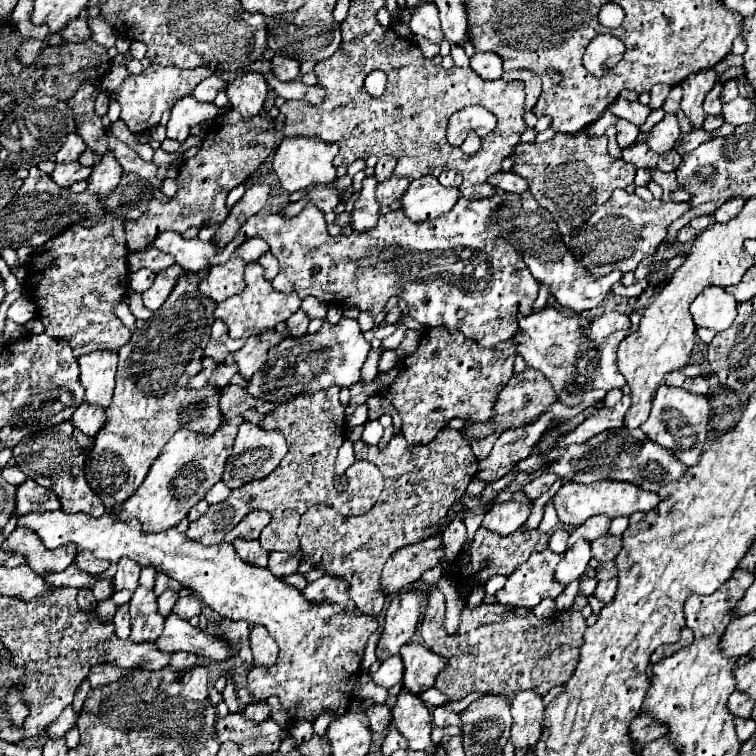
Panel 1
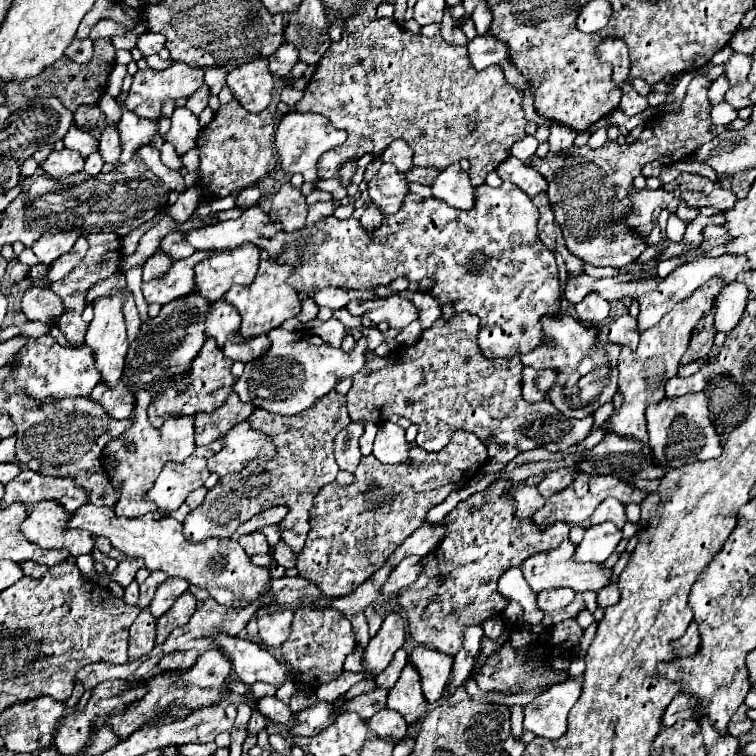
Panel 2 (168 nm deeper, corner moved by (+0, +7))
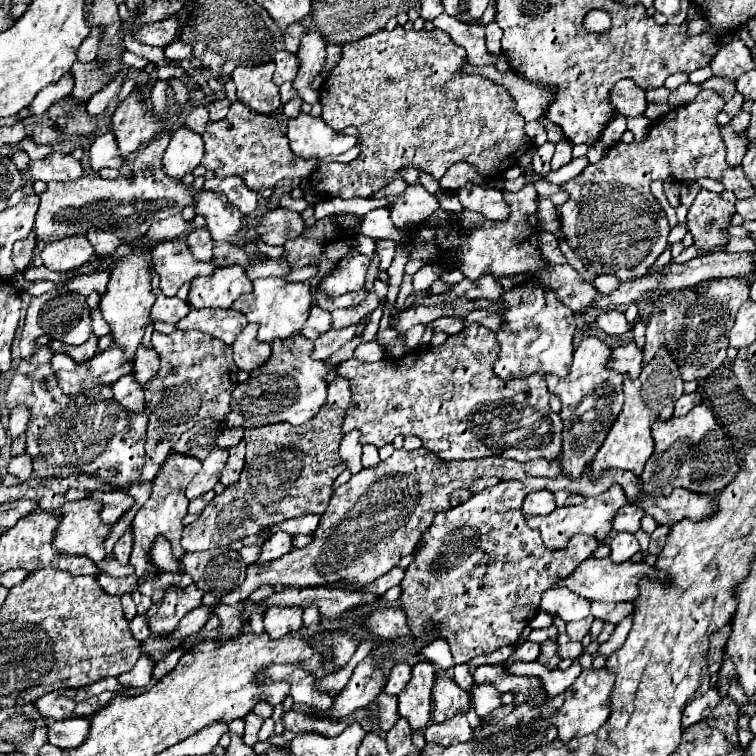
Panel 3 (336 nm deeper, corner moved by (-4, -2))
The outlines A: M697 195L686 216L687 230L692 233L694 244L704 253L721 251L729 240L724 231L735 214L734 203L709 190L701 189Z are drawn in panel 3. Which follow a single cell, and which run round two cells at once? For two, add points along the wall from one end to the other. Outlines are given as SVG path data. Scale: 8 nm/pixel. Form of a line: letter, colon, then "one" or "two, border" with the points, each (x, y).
A: one

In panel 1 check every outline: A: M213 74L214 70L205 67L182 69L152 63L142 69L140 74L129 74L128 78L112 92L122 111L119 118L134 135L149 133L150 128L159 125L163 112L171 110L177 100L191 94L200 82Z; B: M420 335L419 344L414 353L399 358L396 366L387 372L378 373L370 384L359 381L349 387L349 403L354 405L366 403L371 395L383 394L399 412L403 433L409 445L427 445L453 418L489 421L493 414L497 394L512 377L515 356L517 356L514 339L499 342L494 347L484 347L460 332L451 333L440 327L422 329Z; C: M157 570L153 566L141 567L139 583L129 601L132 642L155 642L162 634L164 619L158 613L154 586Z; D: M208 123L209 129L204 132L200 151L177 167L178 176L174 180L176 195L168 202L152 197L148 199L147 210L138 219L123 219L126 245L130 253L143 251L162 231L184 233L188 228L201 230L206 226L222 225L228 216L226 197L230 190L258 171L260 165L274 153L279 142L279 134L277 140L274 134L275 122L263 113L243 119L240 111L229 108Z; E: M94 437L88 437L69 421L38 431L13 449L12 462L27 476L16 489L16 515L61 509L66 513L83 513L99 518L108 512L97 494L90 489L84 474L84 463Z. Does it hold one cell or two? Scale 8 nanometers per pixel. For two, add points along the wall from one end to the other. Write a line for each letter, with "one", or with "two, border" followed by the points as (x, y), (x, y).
A: one
B: one
C: one
D: one
E: two, border (27, 477), (30, 476), (38, 483), (47, 487), (58, 499), (61, 508)

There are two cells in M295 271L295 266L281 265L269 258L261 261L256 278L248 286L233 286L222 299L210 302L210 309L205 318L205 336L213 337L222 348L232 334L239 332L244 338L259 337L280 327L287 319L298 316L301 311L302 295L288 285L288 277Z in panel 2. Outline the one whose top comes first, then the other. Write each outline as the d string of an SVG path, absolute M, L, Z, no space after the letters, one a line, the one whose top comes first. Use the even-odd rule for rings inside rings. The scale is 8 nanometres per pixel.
M269 258L261 261L258 266L256 278L248 286L233 286L227 291L223 299L232 303L241 315L239 333L246 339L259 337L280 327L287 319L298 316L301 311L302 295L288 285L288 277L295 271L295 266L281 265L277 260Z
M222 299L210 302L210 309L205 318L205 336L213 337L222 348L232 334L239 332L241 315L232 303Z

